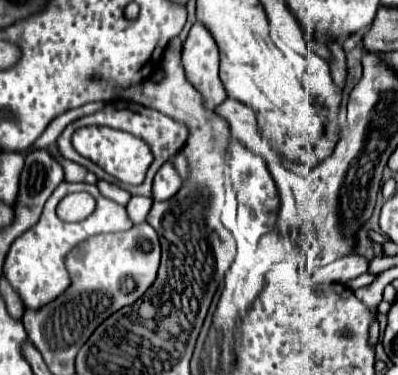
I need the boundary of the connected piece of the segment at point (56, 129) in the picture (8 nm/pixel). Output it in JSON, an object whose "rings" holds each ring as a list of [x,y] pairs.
{"rings":[[[92,102],[84,104],[78,108],[74,108],[74,110],[64,112],[62,116],[54,118],[54,120],[50,122],[50,126],[44,130],[44,134],[42,134],[42,136],[40,136],[40,138],[38,138],[30,148],[48,148],[48,146],[56,144],[56,138],[62,134],[62,130],[64,130],[70,122],[74,122],[74,120],[78,120],[78,118],[86,116],[86,114],[92,114],[101,110],[102,106],[104,106],[103,102]]]}

